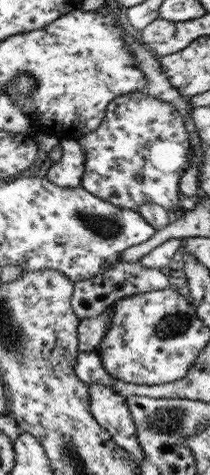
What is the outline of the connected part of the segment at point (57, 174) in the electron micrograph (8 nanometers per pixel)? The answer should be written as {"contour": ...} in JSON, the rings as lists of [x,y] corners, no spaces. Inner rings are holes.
{"contour":[[[74,139],[61,140],[60,146],[63,156],[53,164],[45,177],[58,187],[78,187],[85,168],[84,152]]]}

